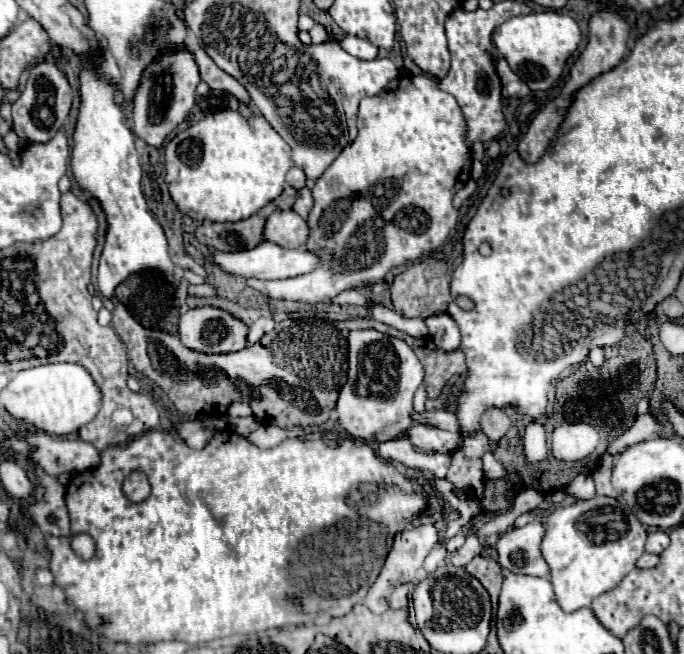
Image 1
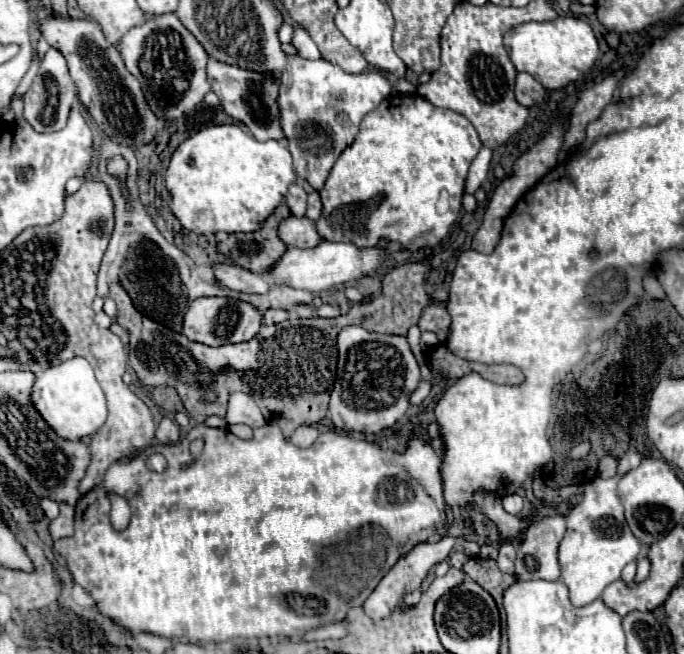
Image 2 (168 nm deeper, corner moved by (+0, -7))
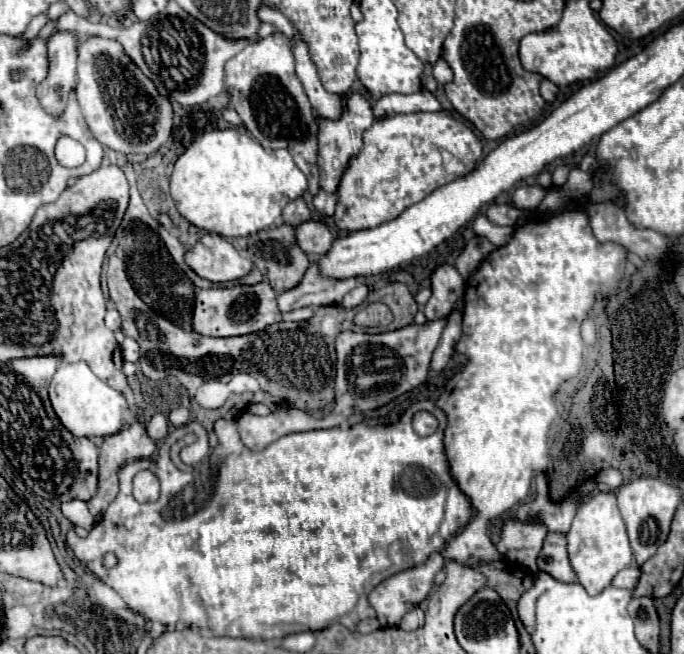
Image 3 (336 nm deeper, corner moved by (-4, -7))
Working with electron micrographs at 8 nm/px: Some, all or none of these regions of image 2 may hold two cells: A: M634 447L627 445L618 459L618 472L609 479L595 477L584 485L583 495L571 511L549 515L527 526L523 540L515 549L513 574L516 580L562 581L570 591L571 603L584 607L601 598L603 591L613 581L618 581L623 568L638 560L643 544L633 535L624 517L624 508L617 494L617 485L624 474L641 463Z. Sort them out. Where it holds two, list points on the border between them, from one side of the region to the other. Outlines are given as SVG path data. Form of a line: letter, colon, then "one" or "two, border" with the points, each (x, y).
A: two, border (564, 514), (565, 529), (557, 550), (560, 579)

